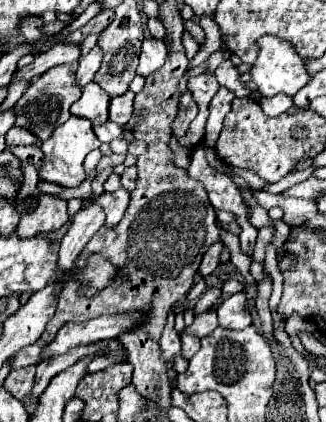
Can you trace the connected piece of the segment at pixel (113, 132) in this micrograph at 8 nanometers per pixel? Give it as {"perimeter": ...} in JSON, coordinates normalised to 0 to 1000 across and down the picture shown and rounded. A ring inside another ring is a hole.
{"perimeter":[[[322,289],[316,299],[291,303],[291,318],[310,336],[340,336],[340,332],[377,327],[377,313],[383,313],[383,299],[353,299],[347,289]]]}

